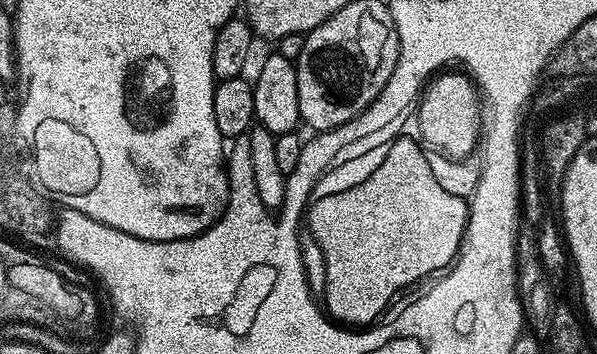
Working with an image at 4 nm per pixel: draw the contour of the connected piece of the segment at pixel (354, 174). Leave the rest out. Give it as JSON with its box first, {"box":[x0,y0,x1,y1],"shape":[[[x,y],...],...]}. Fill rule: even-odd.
{"box":[298,94,429,239],"shape":[[[413,94],[413,103],[409,103],[409,111],[405,111],[405,115],[401,115],[401,119],[397,119],[397,123],[393,123],[394,128],[389,131],[373,131],[373,135],[361,135],[361,138],[353,139],[352,142],[345,143],[341,146],[337,154],[329,159],[329,164],[322,167],[320,174],[313,180],[312,187],[305,193],[304,203],[301,203],[301,209],[298,211],[299,216],[303,218],[302,234],[311,239],[316,232],[313,230],[313,211],[317,204],[322,200],[327,200],[336,195],[344,195],[345,192],[356,190],[368,183],[369,179],[376,175],[377,171],[385,165],[385,161],[389,159],[390,152],[397,147],[397,143],[408,142],[413,143],[417,151],[421,152],[423,157],[429,155],[426,146],[423,144],[422,131],[420,129],[419,104],[420,94]]]}

